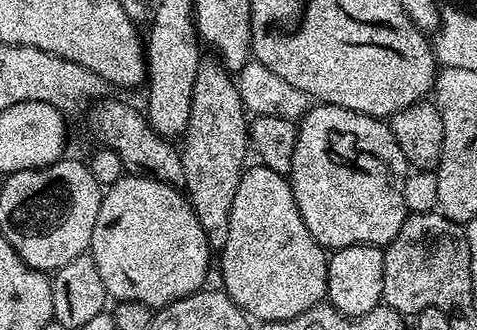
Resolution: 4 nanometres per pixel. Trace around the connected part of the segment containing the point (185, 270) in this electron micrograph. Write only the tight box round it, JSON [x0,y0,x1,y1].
[88,172,211,308]

